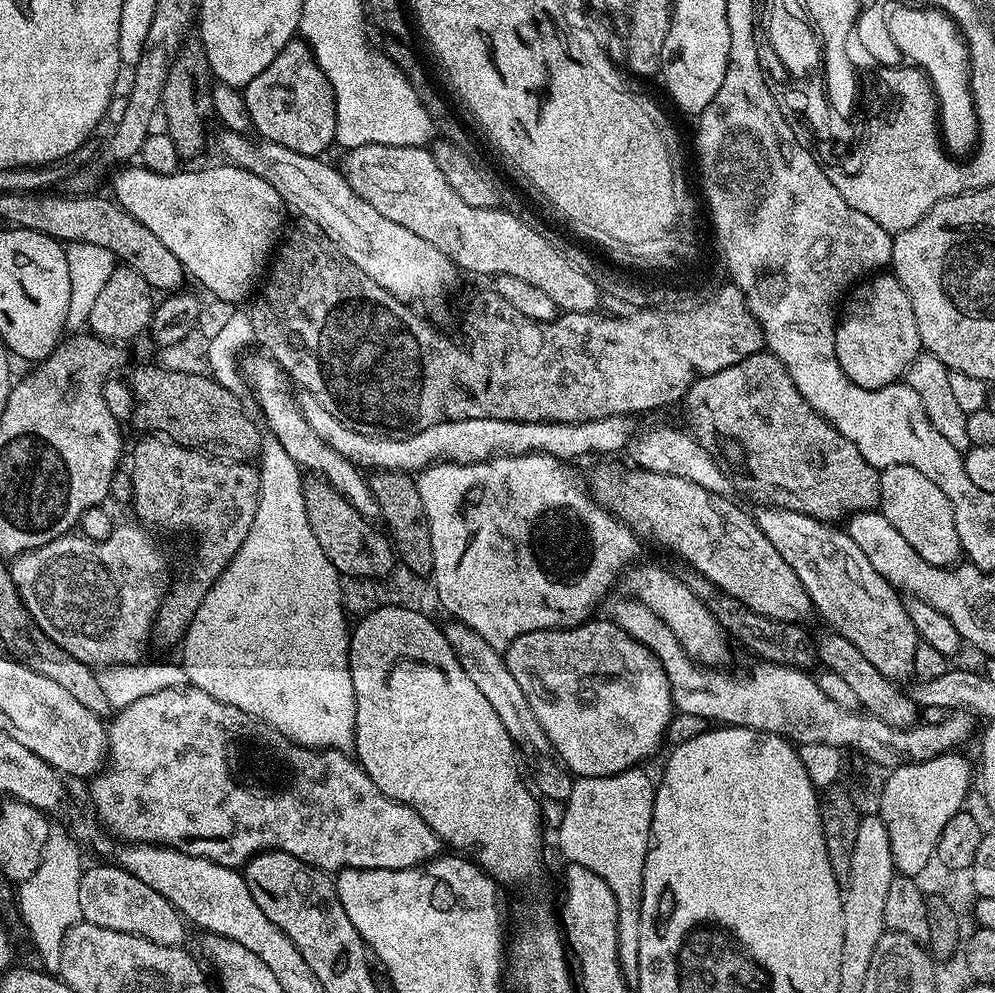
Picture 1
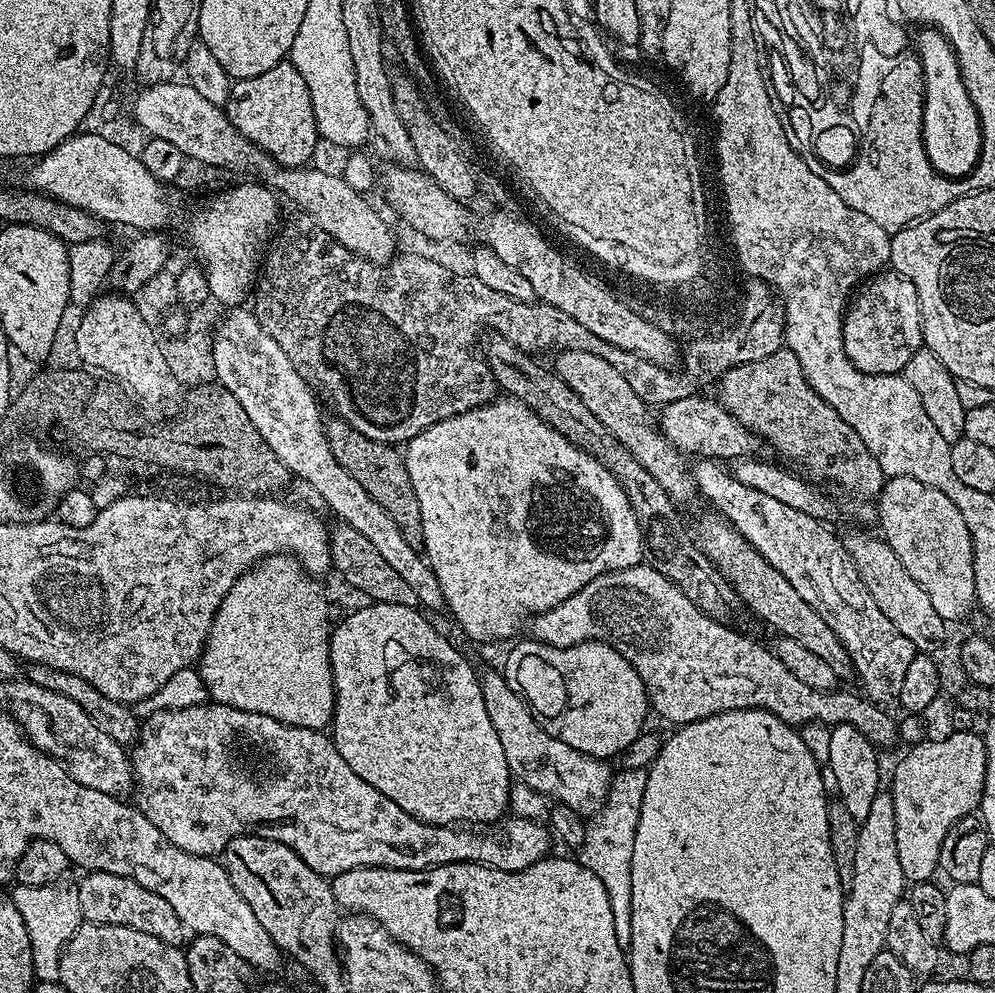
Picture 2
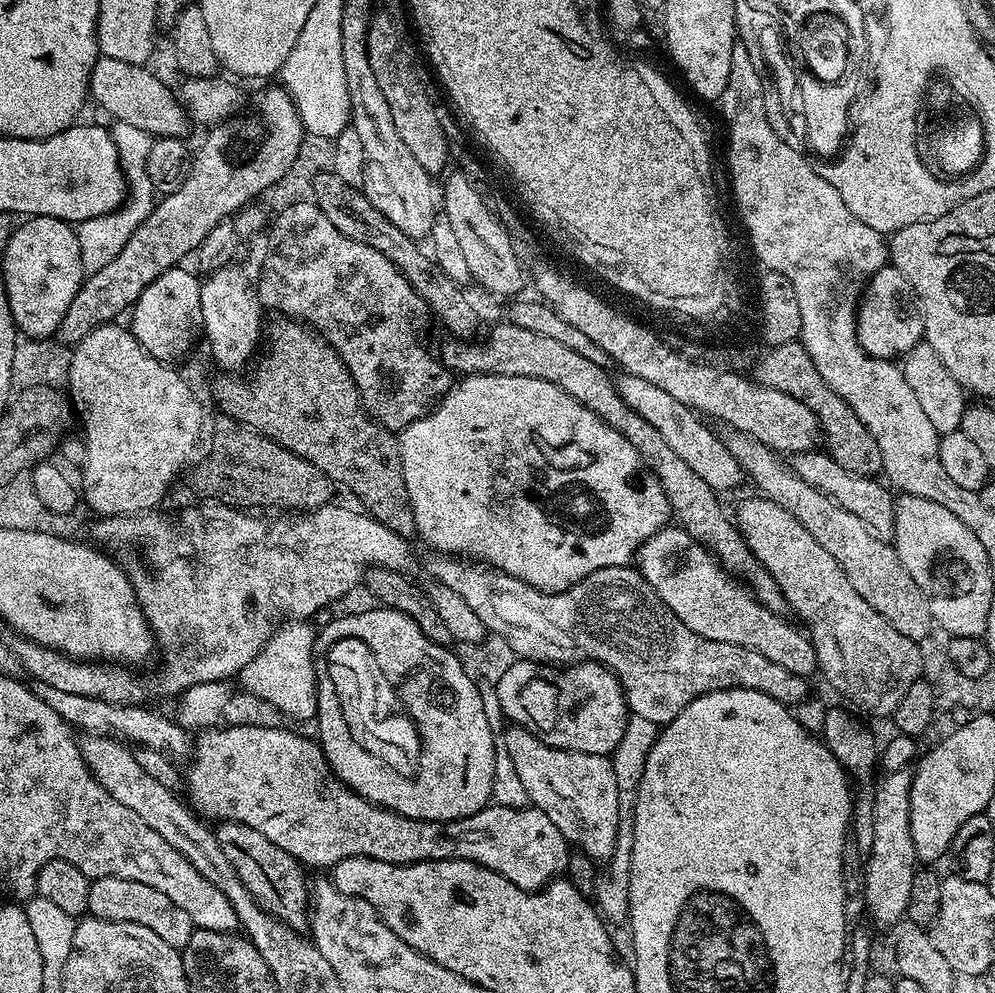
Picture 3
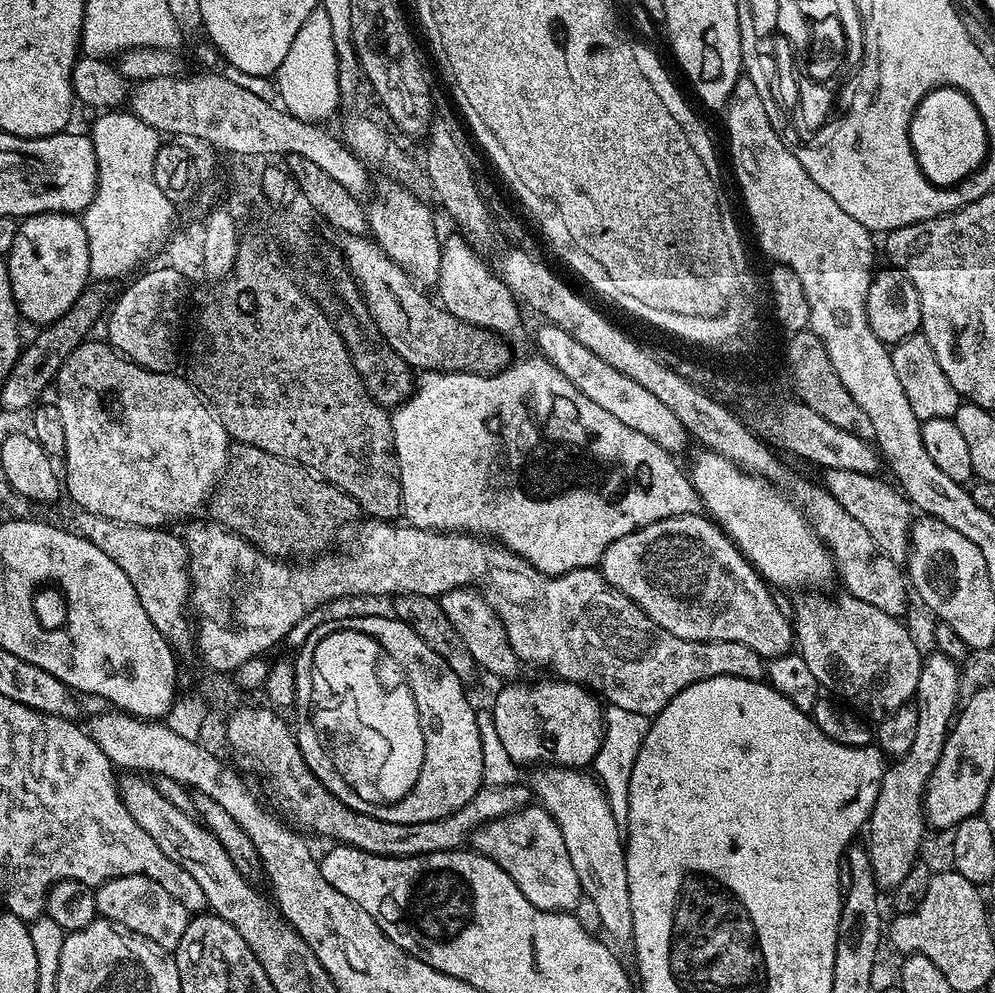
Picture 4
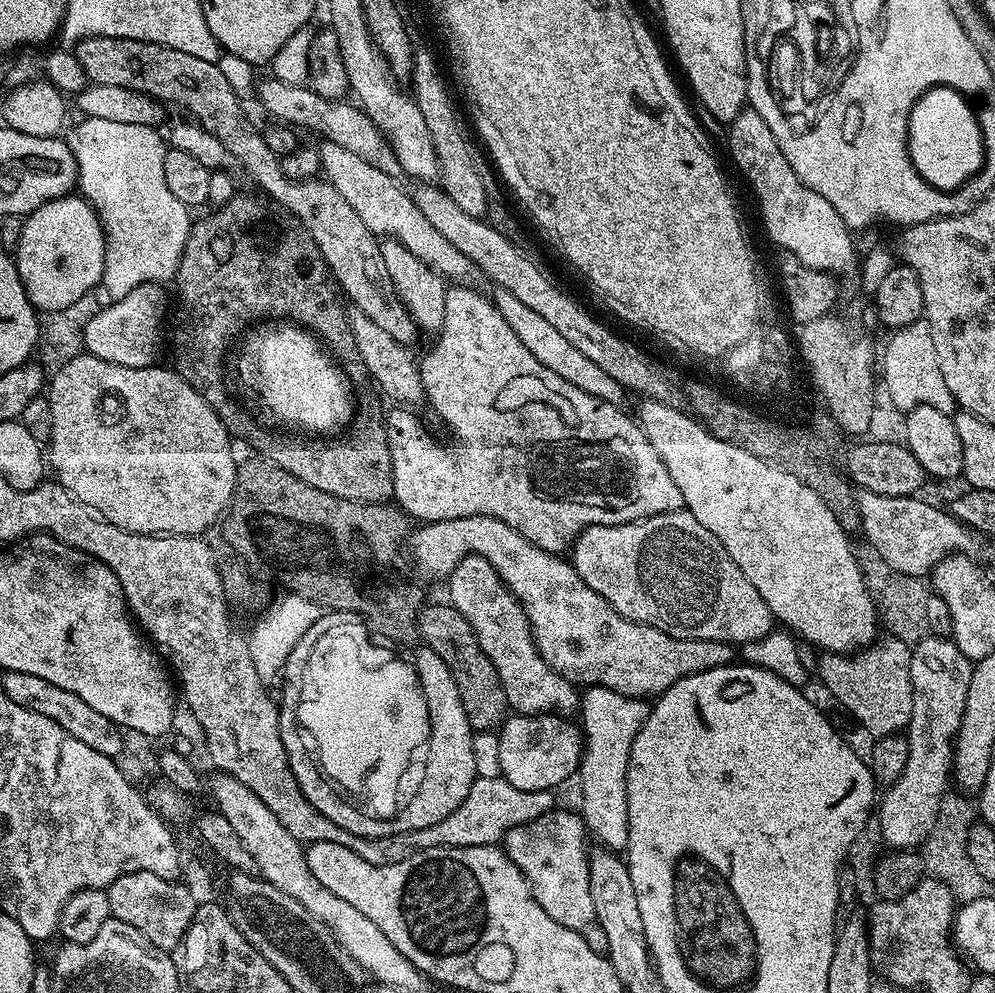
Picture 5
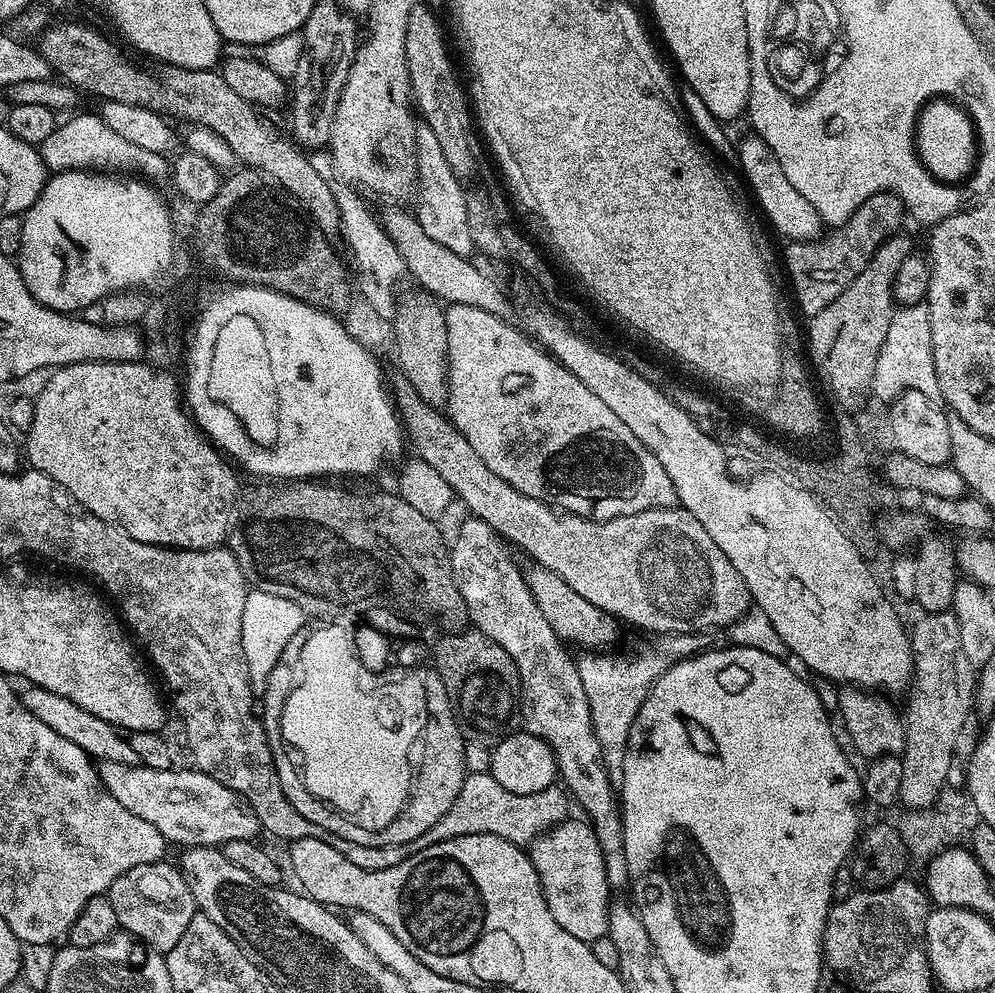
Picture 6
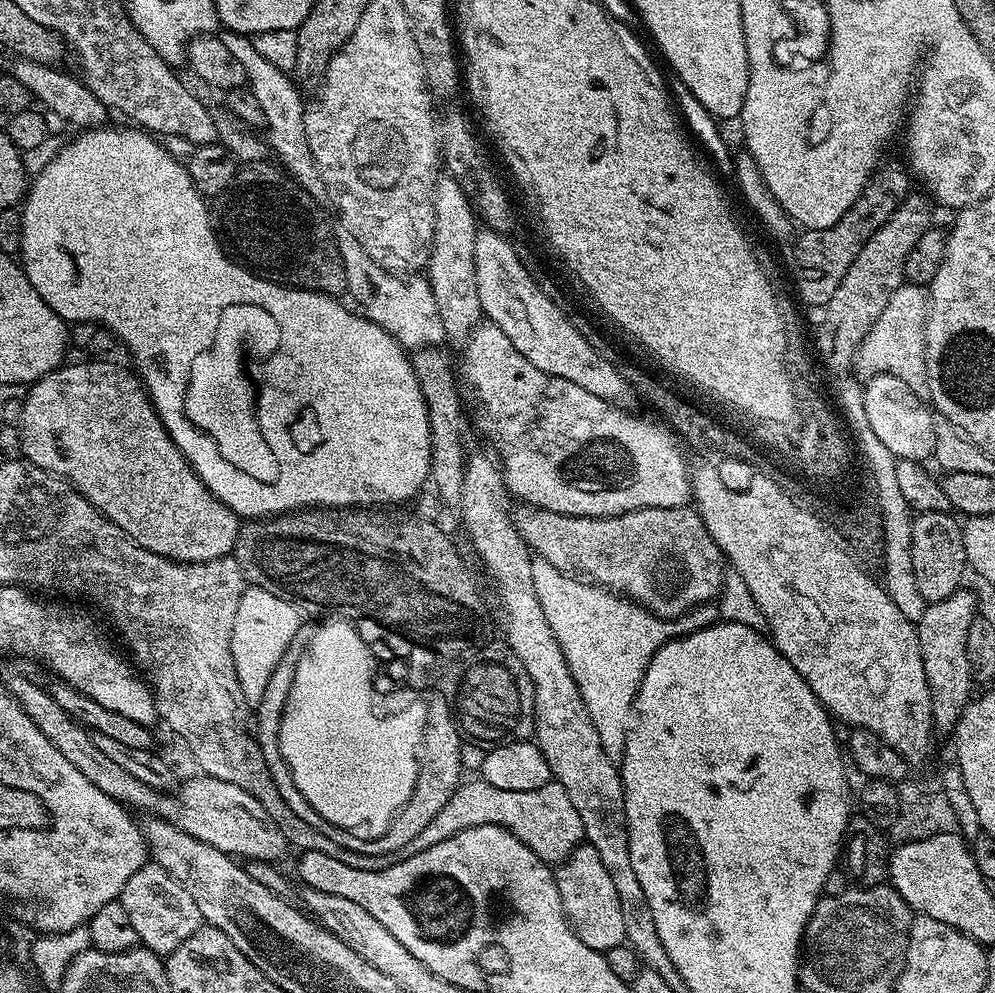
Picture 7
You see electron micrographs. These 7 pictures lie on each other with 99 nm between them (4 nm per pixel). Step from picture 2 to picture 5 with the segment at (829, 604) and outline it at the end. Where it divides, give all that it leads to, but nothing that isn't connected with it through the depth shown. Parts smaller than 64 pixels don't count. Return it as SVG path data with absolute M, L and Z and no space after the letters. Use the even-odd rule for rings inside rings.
M889 635L888 640L877 639L858 652L824 652L820 660L820 680L828 692L865 728L873 737L894 736L907 729L914 710L914 690L910 682L910 658L912 648L908 640Z

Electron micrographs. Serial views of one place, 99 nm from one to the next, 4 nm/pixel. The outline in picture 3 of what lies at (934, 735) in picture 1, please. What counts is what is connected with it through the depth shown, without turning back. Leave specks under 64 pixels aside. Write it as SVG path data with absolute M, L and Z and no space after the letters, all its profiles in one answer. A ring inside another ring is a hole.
M447 554L433 555L428 564L431 579L442 586L450 586L482 622L489 633L501 635L521 660L536 660L540 664L571 666L591 662L602 664L620 680L628 711L638 718L647 718L657 726L670 723L685 706L707 692L727 688L749 688L762 694L770 694L778 702L795 706L809 693L805 677L790 674L782 666L770 662L758 650L746 650L746 646L734 646L730 642L714 642L694 634L652 591L639 571L631 567L594 570L561 592L540 592L534 586L522 582L496 568L479 562L469 562Z

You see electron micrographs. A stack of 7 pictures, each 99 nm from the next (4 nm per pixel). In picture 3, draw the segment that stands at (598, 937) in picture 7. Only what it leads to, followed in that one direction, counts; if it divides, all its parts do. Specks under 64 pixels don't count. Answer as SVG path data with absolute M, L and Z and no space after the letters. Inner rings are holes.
M228 724L225 728L220 727L205 727L201 731L204 733L197 740L195 737L194 747L190 752L192 761L188 764L188 774L186 770L186 790L188 786L188 796L192 799L192 802L190 801L191 807L205 821L223 822L225 820L233 820L258 830L258 834L266 834L266 838L270 838L270 842L274 842L274 846L286 850L286 854L290 854L294 859L299 860L301 865L307 866L309 869L312 867L331 870L338 862L342 862L346 858L358 858L359 856L365 856L371 860L390 862L391 864L417 864L423 860L465 860L466 862L474 862L475 864L486 866L490 870L494 870L494 874L502 874L502 878L514 882L514 886L518 886L518 890L538 892L540 889L545 888L551 880L557 879L565 871L568 864L570 853L568 840L562 834L562 830L558 830L558 826L554 826L554 822L550 822L550 818L546 818L546 814L542 814L542 810L537 808L527 806L520 809L510 809L507 806L500 806L492 802L489 803L487 808L478 810L478 814L467 816L461 820L450 820L447 823L434 820L412 820L408 816L400 816L398 813L392 812L389 808L381 808L379 804L370 803L365 796L360 796L348 785L336 779L332 775L332 769L328 767L327 755L322 751L315 739L307 740L306 737L299 736L298 733L291 732L288 728L271 728L268 724Z

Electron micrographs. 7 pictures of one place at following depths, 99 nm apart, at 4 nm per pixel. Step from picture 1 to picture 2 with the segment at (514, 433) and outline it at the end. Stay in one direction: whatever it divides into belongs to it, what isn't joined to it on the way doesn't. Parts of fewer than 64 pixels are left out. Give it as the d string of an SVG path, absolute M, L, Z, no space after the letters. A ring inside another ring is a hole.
M703 394L678 398L678 402L663 405L658 412L658 427L660 433L673 444L678 451L691 454L693 457L715 458L717 461L735 462L741 458L753 455L756 447L761 447L762 441L750 429L742 426L738 418L729 414L719 399L707 400Z

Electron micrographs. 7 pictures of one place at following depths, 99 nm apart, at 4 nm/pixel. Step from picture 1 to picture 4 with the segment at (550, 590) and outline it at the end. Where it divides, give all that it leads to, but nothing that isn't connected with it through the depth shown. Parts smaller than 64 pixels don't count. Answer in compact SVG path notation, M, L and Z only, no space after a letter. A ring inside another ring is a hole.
M543 358L520 360L509 363L501 372L481 374L479 372L424 372L419 377L414 391L403 404L391 413L392 433L396 461L400 467L400 485L402 486L402 516L411 527L425 528L431 532L470 532L474 536L483 536L495 543L504 545L514 554L518 554L532 568L537 568L544 576L561 576L574 570L596 568L606 550L616 540L626 538L639 528L650 526L659 520L674 518L682 514L701 515L700 495L694 490L687 471L682 472L676 465L677 457L667 452L658 442L630 430L620 419L614 418L602 406L590 402L560 373L553 364Z

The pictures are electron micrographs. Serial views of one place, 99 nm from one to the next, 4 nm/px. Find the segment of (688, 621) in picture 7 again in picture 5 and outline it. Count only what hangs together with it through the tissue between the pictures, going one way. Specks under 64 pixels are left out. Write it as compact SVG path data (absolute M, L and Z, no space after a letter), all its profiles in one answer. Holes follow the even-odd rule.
M592 686L583 693L578 709L578 716L584 719L582 723L582 759L578 769L578 781L580 780L580 792L584 795L584 805L578 811L584 821L585 829L588 829L606 840L628 839L628 807L626 806L626 770L630 762L630 750L634 746L634 738L638 730L646 722L650 704L647 699L634 696L623 696L609 688Z

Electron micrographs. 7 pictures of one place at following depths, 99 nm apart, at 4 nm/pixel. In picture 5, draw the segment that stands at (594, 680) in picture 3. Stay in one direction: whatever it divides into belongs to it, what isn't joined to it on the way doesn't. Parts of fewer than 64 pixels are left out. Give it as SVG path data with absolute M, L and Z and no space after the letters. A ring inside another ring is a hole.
M512 714L499 725L500 775L513 782L548 782L568 780L577 775L582 759L582 732L579 727L567 724L560 714L524 716Z

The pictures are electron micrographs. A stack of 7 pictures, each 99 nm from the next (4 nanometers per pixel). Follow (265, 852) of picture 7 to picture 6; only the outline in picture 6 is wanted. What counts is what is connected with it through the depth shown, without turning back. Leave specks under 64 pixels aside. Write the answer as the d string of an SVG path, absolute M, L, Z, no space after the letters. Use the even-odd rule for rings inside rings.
M101 760L100 780L130 810L145 822L150 822L169 845L184 844L189 848L216 848L234 839L255 841L262 829L258 814L234 790L205 772L191 767L147 768L145 764L123 764Z

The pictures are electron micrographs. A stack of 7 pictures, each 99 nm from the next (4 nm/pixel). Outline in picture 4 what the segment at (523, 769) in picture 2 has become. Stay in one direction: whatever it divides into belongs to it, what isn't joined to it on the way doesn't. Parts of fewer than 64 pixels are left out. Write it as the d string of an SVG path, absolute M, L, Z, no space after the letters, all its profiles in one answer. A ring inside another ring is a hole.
M540 766L533 772L536 773L532 776L532 784L530 783L531 795L535 799L537 796L540 799L537 800L539 807L545 808L554 818L554 822L558 822L558 826L562 830L562 838L566 841L566 850L570 854L570 862L578 874L581 891L583 895L589 896L594 901L596 908L599 909L603 935L613 945L627 945L634 934L634 914L630 910L630 886L628 885L626 858L624 857L626 840L614 822L614 814L610 810L610 802L606 798L604 787L588 770Z

